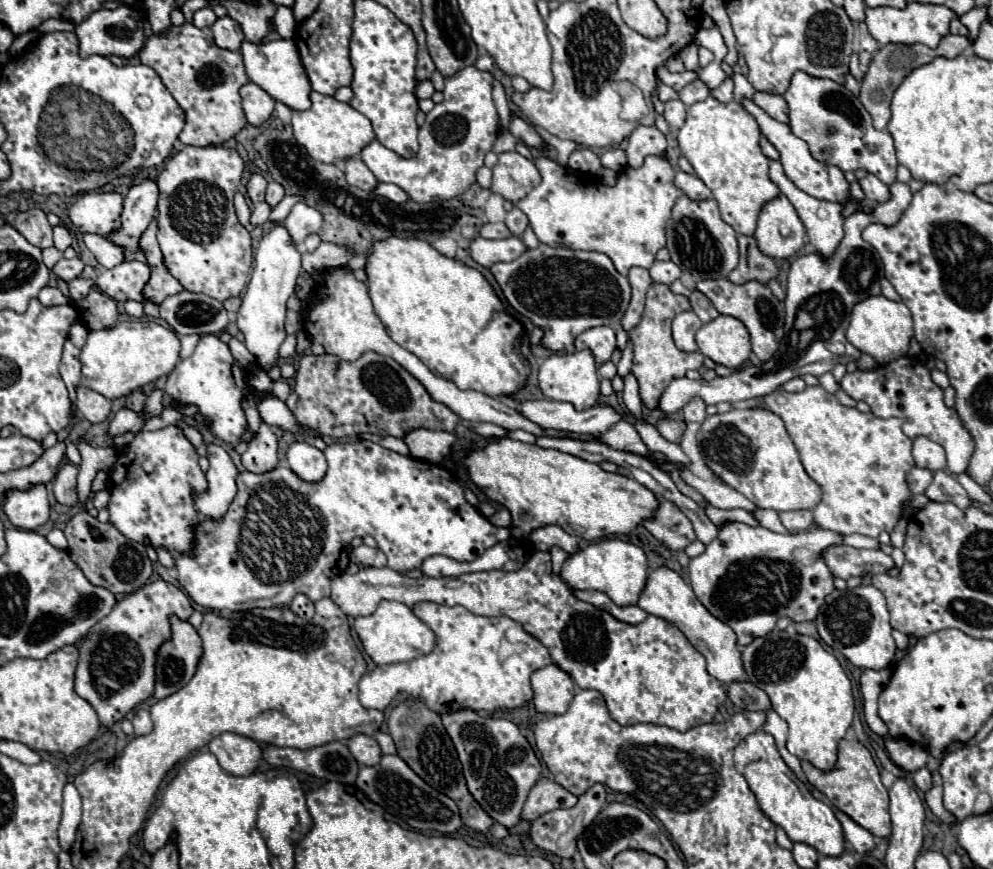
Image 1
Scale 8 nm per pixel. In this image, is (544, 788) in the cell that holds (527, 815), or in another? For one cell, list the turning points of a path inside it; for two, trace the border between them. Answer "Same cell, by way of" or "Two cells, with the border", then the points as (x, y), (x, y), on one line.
Same cell, by way of (532, 801)

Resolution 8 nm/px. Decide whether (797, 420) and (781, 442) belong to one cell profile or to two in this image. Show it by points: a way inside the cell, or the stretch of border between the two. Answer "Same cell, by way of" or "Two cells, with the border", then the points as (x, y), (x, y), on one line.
Two cells, with the border (755, 407), (769, 409), (769, 411), (781, 417), (787, 428), (787, 433), (789, 433), (795, 447), (799, 450), (801, 463), (807, 475), (818, 483)

